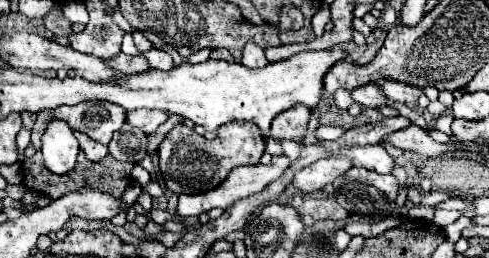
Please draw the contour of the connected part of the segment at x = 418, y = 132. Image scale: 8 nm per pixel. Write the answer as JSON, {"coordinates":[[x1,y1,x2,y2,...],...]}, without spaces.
{"coordinates":[[409,125,401,131,395,131,387,137,395,147,399,149,411,149,411,151,417,151,421,155,429,155,429,157,437,157,449,149,453,149,451,145,443,145,443,143,435,143,427,131,423,131,421,127,417,125]]}

